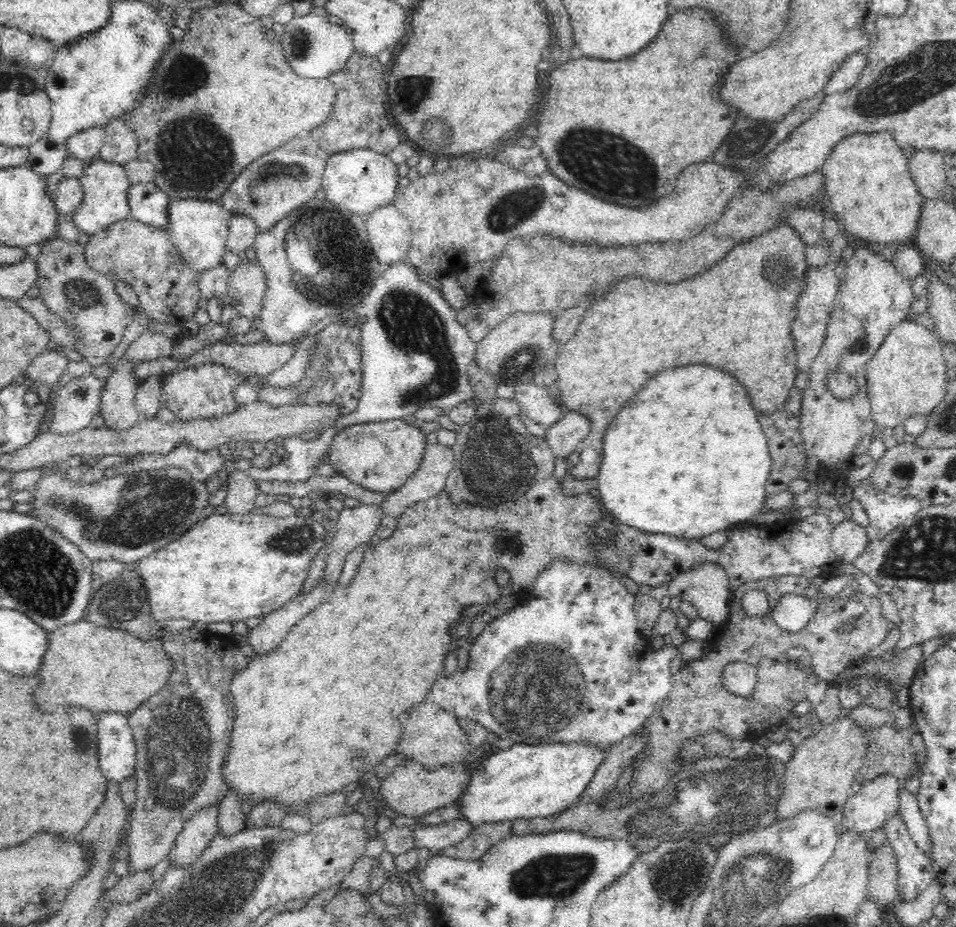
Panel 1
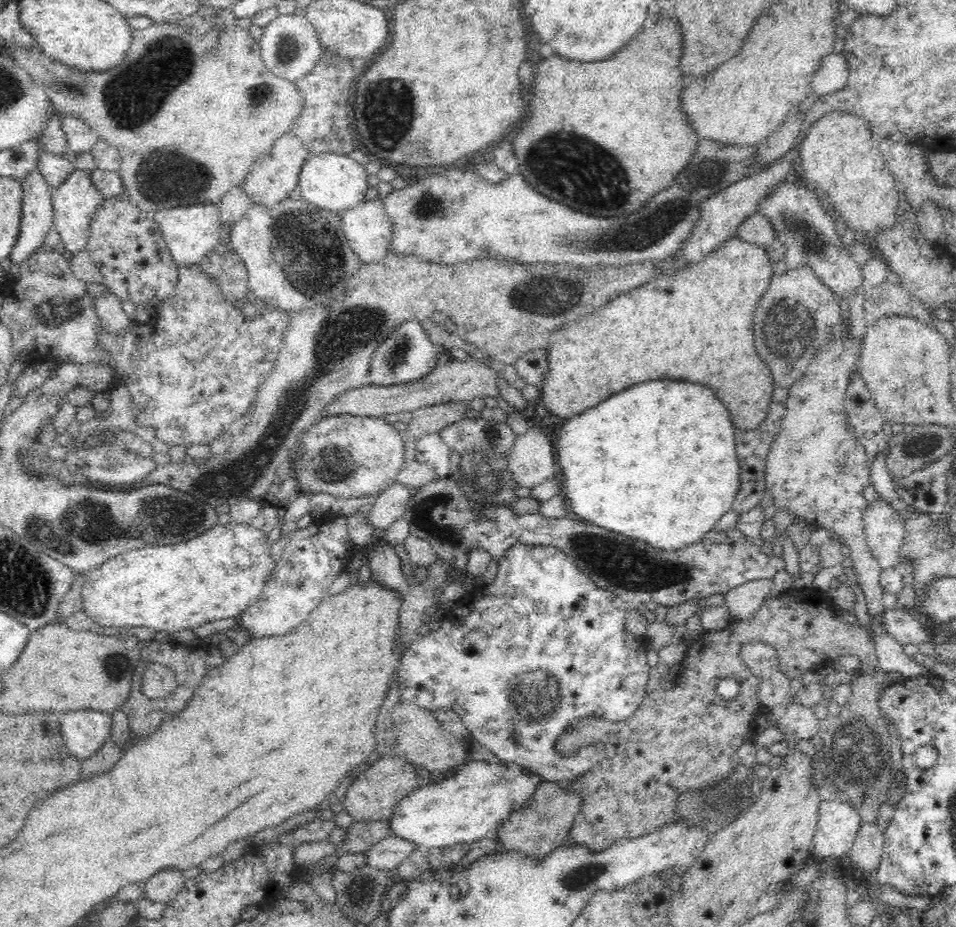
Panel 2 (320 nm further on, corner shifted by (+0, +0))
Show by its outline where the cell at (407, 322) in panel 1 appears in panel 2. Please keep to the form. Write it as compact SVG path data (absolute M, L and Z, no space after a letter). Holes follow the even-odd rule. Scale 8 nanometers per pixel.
M408 320L402 322L384 342L376 348L374 359L371 361L368 381L370 384L390 386L412 381L417 381L429 372L432 372L440 363L443 357L449 354L449 350L443 345L430 343L428 335L424 333L420 321Z

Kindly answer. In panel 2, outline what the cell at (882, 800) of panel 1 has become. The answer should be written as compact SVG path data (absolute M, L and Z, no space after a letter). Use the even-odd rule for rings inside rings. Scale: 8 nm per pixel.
M840 796L820 801L818 824L812 843L817 860L835 862L848 855L860 832L861 818L857 808L841 801Z

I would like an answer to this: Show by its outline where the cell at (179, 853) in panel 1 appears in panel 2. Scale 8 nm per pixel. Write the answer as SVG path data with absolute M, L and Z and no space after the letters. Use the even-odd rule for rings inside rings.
M162 870L148 878L143 896L152 902L167 903L176 898L185 882L183 870Z

